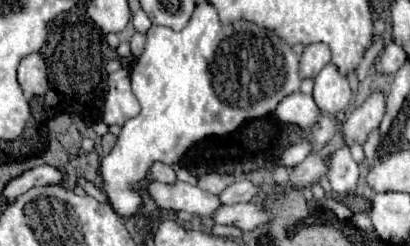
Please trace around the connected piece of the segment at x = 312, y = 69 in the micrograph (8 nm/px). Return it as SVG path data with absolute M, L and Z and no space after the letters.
M310 44L304 48L300 60L300 78L314 78L330 62L330 50L324 44Z

